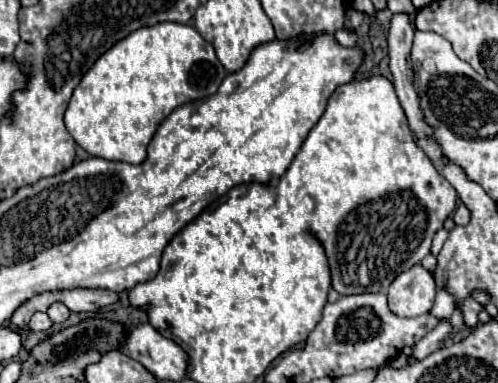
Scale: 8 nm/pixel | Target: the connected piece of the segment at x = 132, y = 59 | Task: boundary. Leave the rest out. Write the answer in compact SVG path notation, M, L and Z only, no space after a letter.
M158 22L154 26L146 26L142 30L134 30L134 34L128 34L126 38L122 38L122 42L116 42L110 50L106 50L106 54L102 54L102 58L98 58L98 62L94 62L94 66L82 76L80 84L76 86L72 98L70 98L70 104L68 104L68 110L64 114L64 124L70 132L70 136L76 140L76 144L80 148L84 148L90 156L98 156L98 158L104 158L104 160L118 160L118 162L128 162L128 164L142 164L144 158L146 158L146 148L148 148L148 142L152 140L156 128L160 126L160 122L178 106L186 104L186 102L192 102L196 98L206 98L206 96L212 96L218 86L222 84L224 80L224 66L220 64L220 60L216 58L214 54L214 48L212 44L208 44L208 50L206 50L206 40L190 26L190 24L176 24L176 22Z

